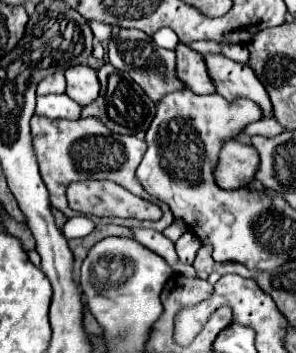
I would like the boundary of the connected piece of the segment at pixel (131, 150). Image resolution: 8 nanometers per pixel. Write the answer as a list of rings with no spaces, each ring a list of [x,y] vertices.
[[[35,115],[31,119],[31,139],[33,139],[35,157],[41,169],[41,177],[51,195],[51,205],[59,209],[67,219],[77,215],[73,209],[69,209],[67,197],[65,197],[69,183],[75,183],[75,181],[109,179],[123,185],[127,191],[147,199],[147,193],[141,189],[135,177],[135,171],[141,163],[147,143],[137,139],[135,135],[119,135],[107,129],[95,117],[65,121],[65,119],[47,119],[47,117]]]

